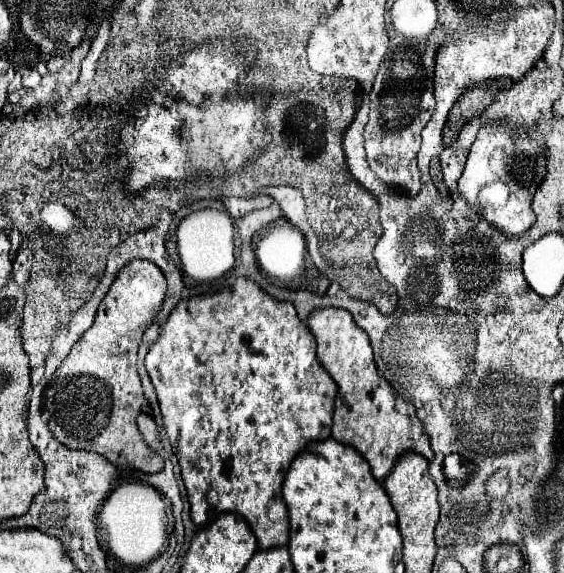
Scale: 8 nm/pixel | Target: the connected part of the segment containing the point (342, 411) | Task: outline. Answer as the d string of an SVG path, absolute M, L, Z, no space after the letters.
M325 307L311 311L307 325L317 339L317 357L321 365L329 371L339 387L331 427L333 439L355 447L369 461L377 481L383 481L383 477L389 475L393 463L405 451L415 451L431 461L433 451L425 429L415 415L415 407L403 401L389 381L379 375L373 361L371 343L367 335L355 325L353 315L347 309Z

